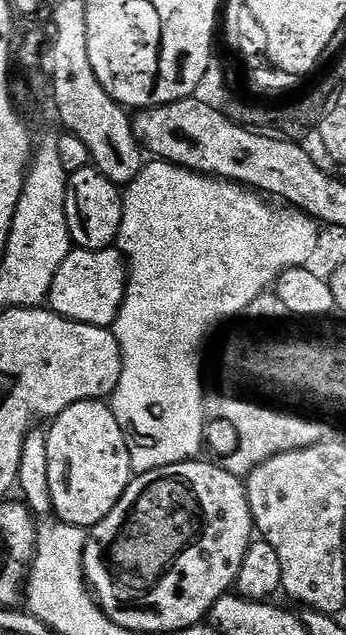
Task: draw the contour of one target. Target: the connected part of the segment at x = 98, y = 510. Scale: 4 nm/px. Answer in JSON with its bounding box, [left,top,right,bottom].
[46,399,134,529]

